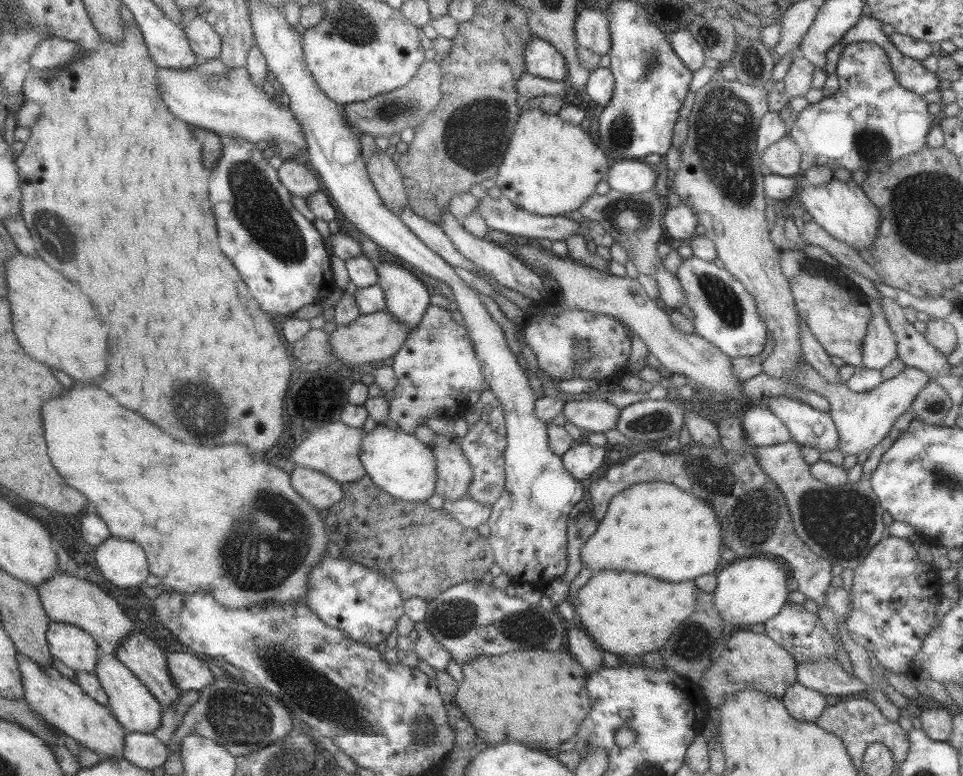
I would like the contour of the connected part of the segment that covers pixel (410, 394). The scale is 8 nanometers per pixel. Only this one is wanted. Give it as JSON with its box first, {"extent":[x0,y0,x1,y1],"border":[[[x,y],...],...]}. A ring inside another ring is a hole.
{"extent":[378,304,488,434],"border":[[[430,304],[399,350],[392,356],[391,366],[396,386],[383,397],[389,404],[387,418],[378,424],[413,434],[416,426],[427,418],[459,419],[470,408],[467,394],[488,389],[473,345],[462,324],[457,324],[445,308]]]}

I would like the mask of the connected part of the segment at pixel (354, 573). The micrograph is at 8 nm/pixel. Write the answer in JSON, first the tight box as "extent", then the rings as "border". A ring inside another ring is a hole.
{"extent":[303,552,404,646],"border":[[[325,552],[308,572],[306,587],[303,604],[307,609],[317,615],[323,625],[339,628],[351,641],[359,644],[376,646],[385,641],[391,632],[396,630],[397,620],[404,615],[404,599],[398,586],[379,571],[368,569],[347,557],[333,557]]]}

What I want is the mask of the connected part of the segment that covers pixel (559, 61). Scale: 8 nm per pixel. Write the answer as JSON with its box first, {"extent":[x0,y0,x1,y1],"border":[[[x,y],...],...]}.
{"extent":[524,37,567,81],"border":[[[532,37],[524,48],[527,73],[547,80],[561,81],[567,74],[562,54],[548,42]]]}

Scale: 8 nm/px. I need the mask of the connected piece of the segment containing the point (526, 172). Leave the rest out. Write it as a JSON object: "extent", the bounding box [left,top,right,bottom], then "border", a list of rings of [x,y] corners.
{"extent":[492,108,610,216],"border":[[[538,108],[521,109],[500,162],[497,175],[492,178],[497,196],[505,197],[515,207],[519,206],[520,210],[539,216],[557,216],[577,211],[594,194],[597,183],[606,177],[610,168],[605,152],[591,142],[588,132],[582,130],[581,125],[573,126],[561,121],[557,113],[549,114]]]}

